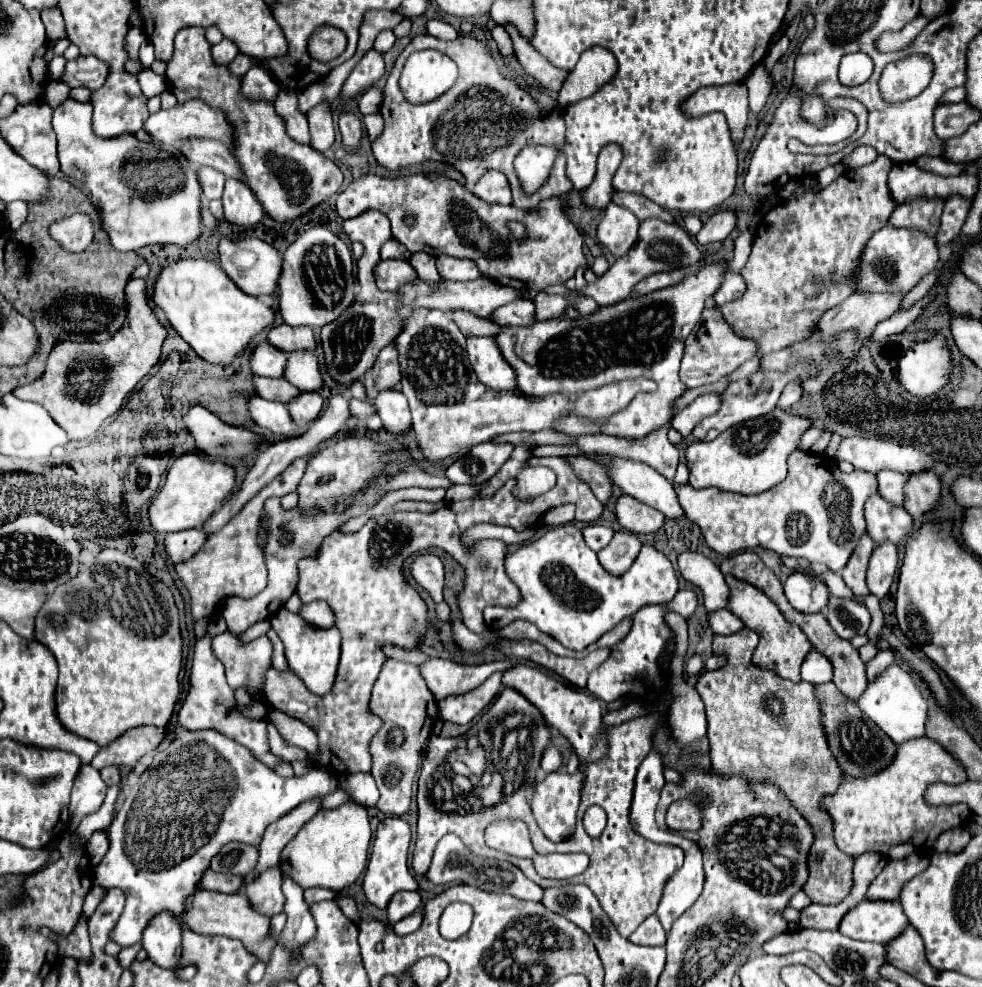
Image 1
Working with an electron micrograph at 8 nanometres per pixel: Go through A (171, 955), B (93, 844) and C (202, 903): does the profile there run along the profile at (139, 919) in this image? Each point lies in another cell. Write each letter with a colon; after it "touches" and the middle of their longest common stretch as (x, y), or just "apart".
A: touches (153, 916)
B: touches (104, 855)
C: touches (186, 903)

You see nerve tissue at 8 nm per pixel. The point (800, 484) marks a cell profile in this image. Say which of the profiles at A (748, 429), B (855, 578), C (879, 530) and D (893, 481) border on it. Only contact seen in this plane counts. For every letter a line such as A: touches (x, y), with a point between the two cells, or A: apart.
A: touches (744, 493)
B: touches (853, 552)
C: touches (864, 510)
D: touches (877, 483)

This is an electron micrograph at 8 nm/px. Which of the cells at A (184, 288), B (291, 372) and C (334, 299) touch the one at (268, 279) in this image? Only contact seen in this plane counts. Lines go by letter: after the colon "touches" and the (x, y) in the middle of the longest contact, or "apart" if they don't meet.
A: touches (231, 280)
B: apart
C: touches (279, 274)

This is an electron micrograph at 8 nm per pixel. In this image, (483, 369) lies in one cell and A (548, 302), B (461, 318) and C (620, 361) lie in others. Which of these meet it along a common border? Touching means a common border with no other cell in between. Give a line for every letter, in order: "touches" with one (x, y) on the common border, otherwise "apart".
A: apart
B: touches (480, 336)
C: touches (507, 361)

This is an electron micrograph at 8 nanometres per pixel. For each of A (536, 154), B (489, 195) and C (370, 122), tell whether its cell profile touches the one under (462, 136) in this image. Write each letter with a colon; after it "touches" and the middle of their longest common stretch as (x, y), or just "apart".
A: touches (517, 174)
B: touches (507, 179)
C: touches (383, 126)

